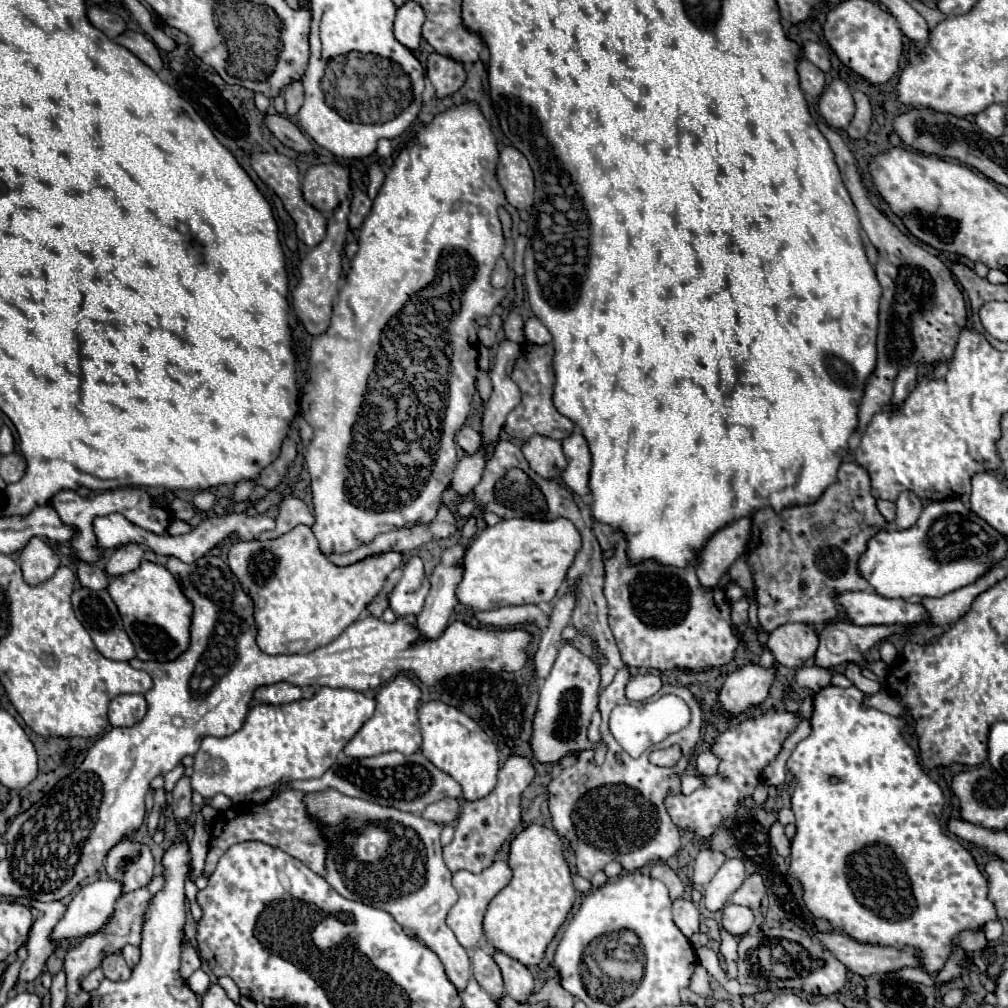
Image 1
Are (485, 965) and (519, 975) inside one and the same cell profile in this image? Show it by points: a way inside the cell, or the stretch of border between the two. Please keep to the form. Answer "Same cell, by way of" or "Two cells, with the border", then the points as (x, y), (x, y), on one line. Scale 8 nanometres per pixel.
Two cells, with the border (492, 949), (492, 957), (494, 958), (494, 961), (496, 961), (496, 963), (498, 964), (498, 967), (500, 968), (503, 977), (505, 994)

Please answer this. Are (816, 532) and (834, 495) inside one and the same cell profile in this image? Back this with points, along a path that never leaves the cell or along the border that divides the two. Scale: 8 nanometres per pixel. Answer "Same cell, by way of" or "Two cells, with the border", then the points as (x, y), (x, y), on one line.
Same cell, by way of (821, 513)

